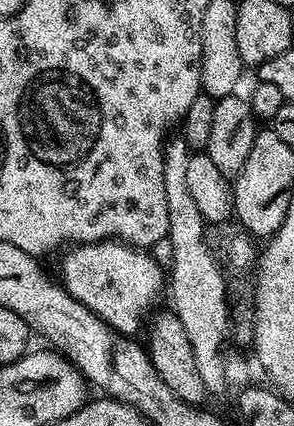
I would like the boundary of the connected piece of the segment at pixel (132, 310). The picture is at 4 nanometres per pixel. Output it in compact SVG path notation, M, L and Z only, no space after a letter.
M100 240L96 244L79 244L71 247L67 252L70 253L67 254L66 261L62 264L61 283L66 291L72 293L81 304L91 308L107 322L132 319L138 312L138 288L158 288L164 284L164 270L155 263L151 255L117 240Z

